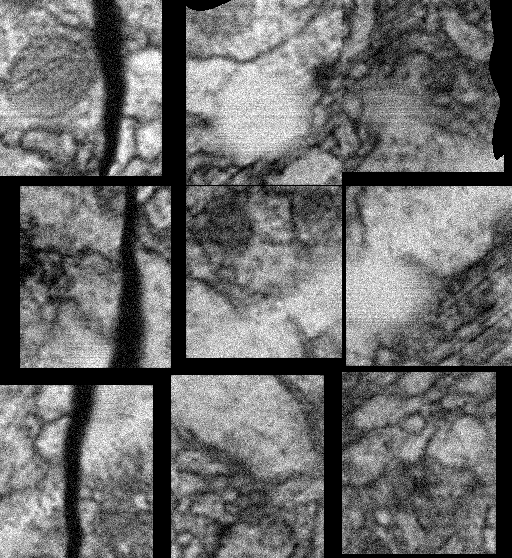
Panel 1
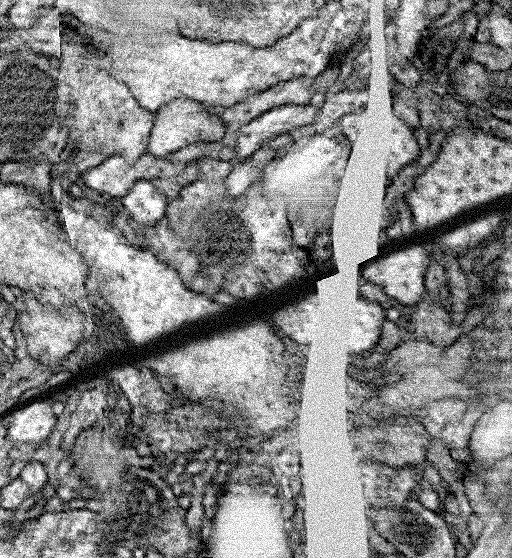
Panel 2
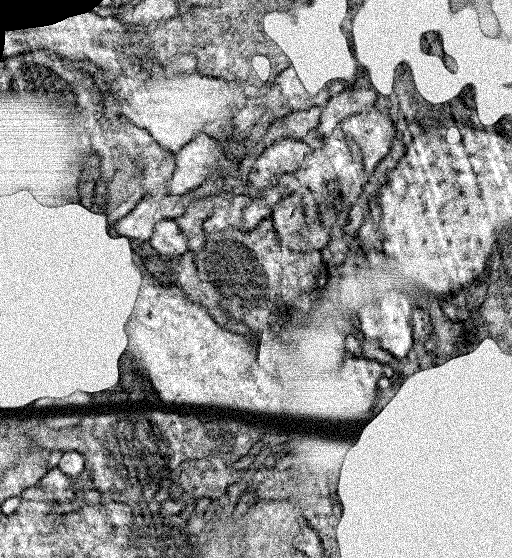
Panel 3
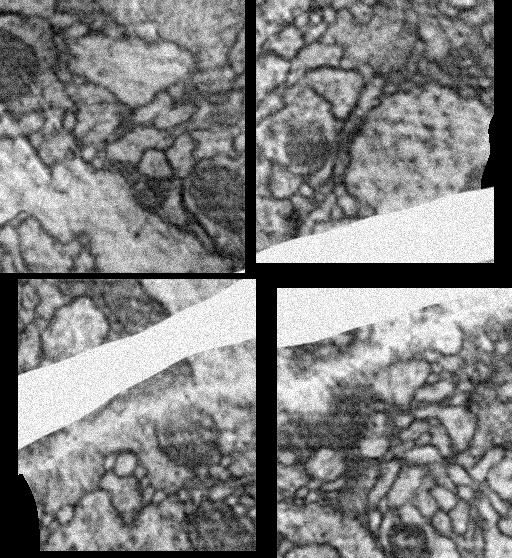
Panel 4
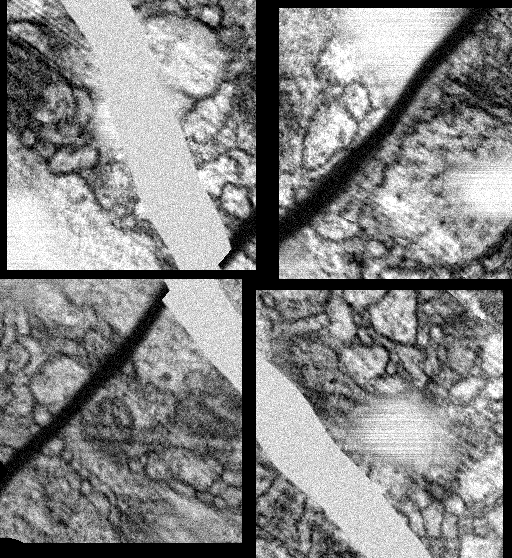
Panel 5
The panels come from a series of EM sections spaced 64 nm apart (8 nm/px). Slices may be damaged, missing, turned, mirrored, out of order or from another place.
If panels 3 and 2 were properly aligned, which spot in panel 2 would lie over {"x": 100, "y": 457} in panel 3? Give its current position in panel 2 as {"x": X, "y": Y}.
{"x": 66, "y": 467}

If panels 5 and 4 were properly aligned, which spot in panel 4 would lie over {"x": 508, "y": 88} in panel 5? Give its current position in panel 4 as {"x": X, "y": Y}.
{"x": 484, "y": 71}

